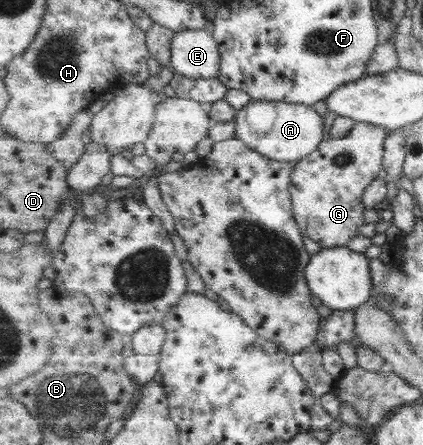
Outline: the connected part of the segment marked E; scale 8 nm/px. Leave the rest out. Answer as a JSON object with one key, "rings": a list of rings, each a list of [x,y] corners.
{"rings":[[[211,30],[172,33],[170,65],[174,72],[193,79],[221,78],[221,52]]]}

